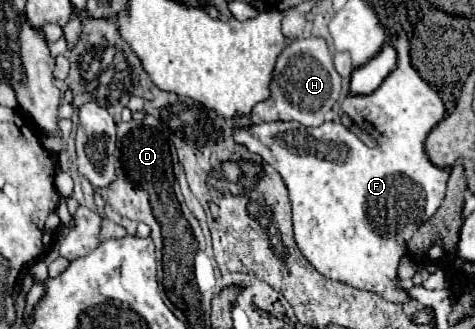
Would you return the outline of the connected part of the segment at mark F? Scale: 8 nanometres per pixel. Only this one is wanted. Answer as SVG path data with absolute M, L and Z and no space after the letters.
M400 36L394 43L396 68L384 78L380 88L374 94L350 94L342 104L342 110L354 124L366 128L376 138L378 148L368 148L342 122L324 122L318 128L304 128L302 124L282 120L258 122L234 128L234 140L250 152L260 154L282 176L290 194L296 244L320 274L360 290L376 292L384 296L384 300L404 304L410 302L412 296L402 288L398 278L400 258L406 254L404 248L422 218L430 218L438 210L446 192L448 170L434 166L424 152L426 134L444 118L446 108L440 96L412 68L408 38Z

